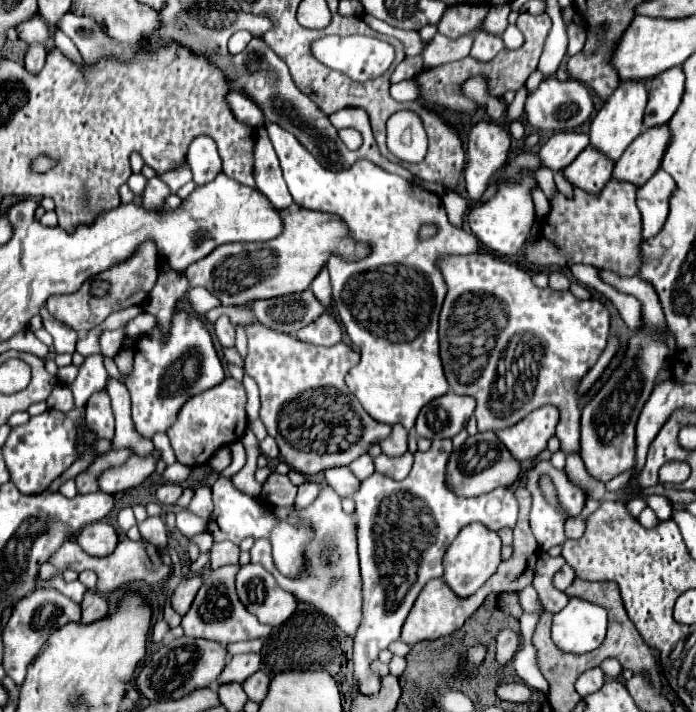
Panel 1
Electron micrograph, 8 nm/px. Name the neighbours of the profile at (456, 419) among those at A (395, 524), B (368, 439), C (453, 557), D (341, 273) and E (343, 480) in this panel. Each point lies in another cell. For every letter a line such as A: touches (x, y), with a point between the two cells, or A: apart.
A: touches (441, 438)
B: apart
C: apart
D: touches (424, 405)
E: apart

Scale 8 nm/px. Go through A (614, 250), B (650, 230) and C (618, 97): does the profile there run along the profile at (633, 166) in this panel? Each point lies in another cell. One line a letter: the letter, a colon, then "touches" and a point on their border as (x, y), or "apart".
A: touches (626, 181)
B: touches (649, 178)
C: touches (630, 143)

